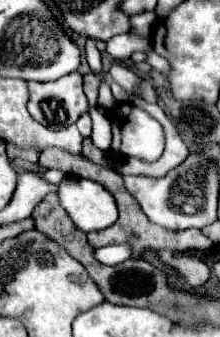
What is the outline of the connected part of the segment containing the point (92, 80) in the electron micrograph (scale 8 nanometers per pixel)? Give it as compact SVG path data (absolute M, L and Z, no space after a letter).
M86 74L84 76L84 92L88 96L90 106L98 106L98 88L102 84L102 78L96 74Z

